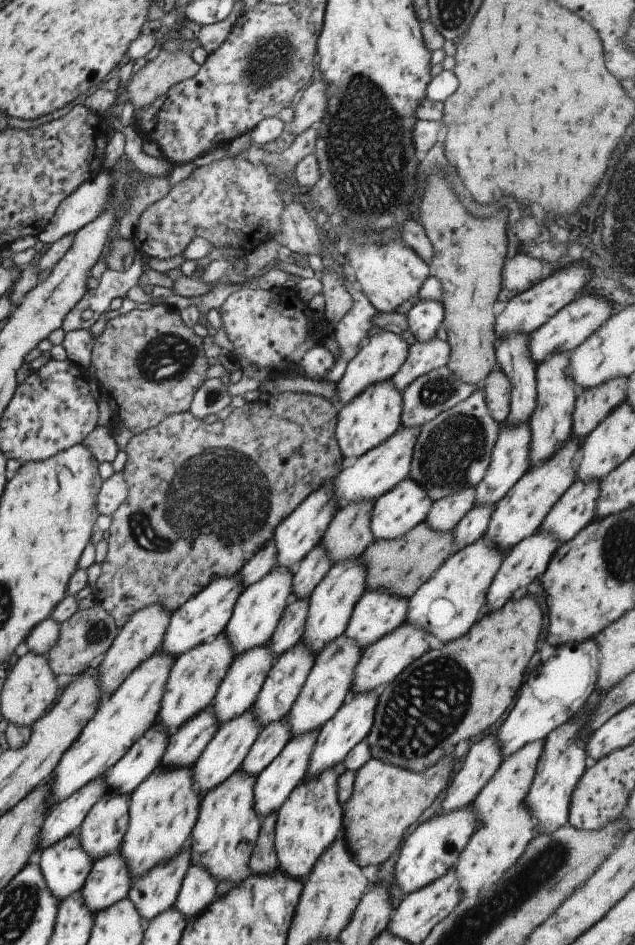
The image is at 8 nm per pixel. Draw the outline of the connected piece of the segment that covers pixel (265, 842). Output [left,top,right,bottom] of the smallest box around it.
[248,812,278,875]

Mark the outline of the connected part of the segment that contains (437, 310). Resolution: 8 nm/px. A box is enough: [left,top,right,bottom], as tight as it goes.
[406,299,444,342]

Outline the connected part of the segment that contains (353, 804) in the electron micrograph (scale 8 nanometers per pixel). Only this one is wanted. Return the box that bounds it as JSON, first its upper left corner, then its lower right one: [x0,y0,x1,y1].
[342,756,457,866]

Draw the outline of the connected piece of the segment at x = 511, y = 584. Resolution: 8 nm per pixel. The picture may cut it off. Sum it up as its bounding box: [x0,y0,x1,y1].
[485,530,559,613]

